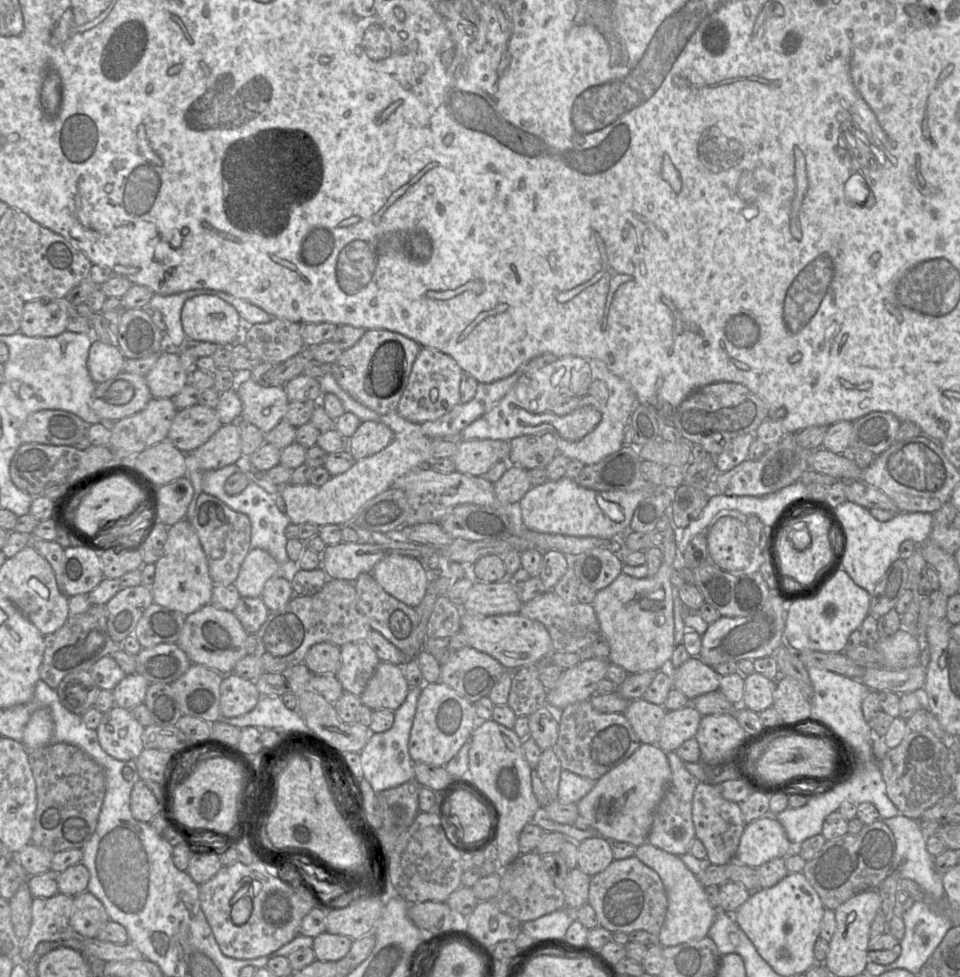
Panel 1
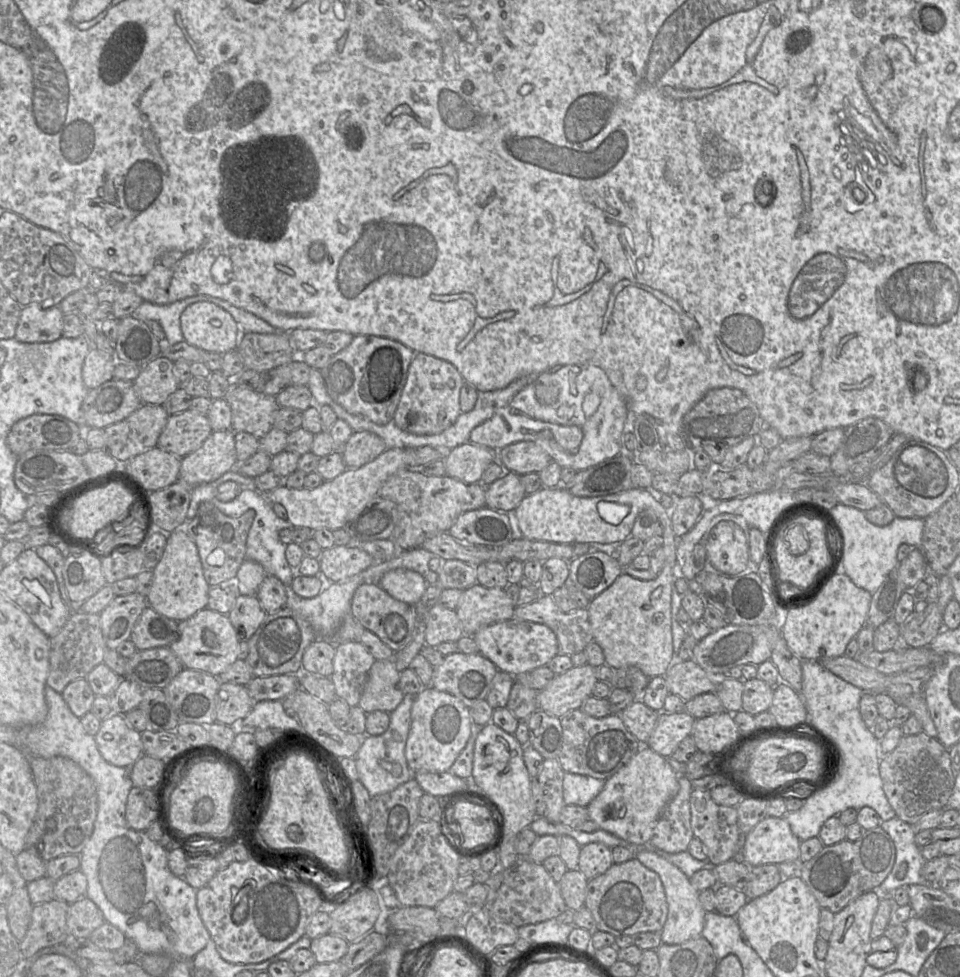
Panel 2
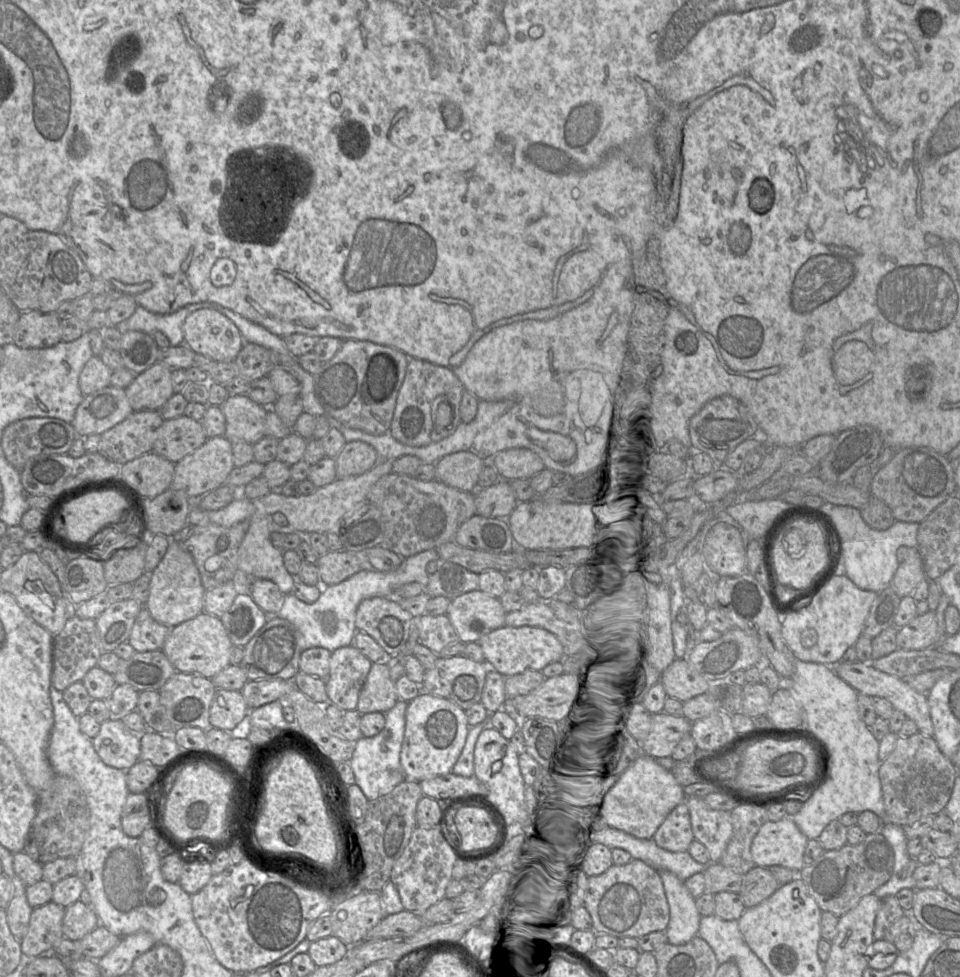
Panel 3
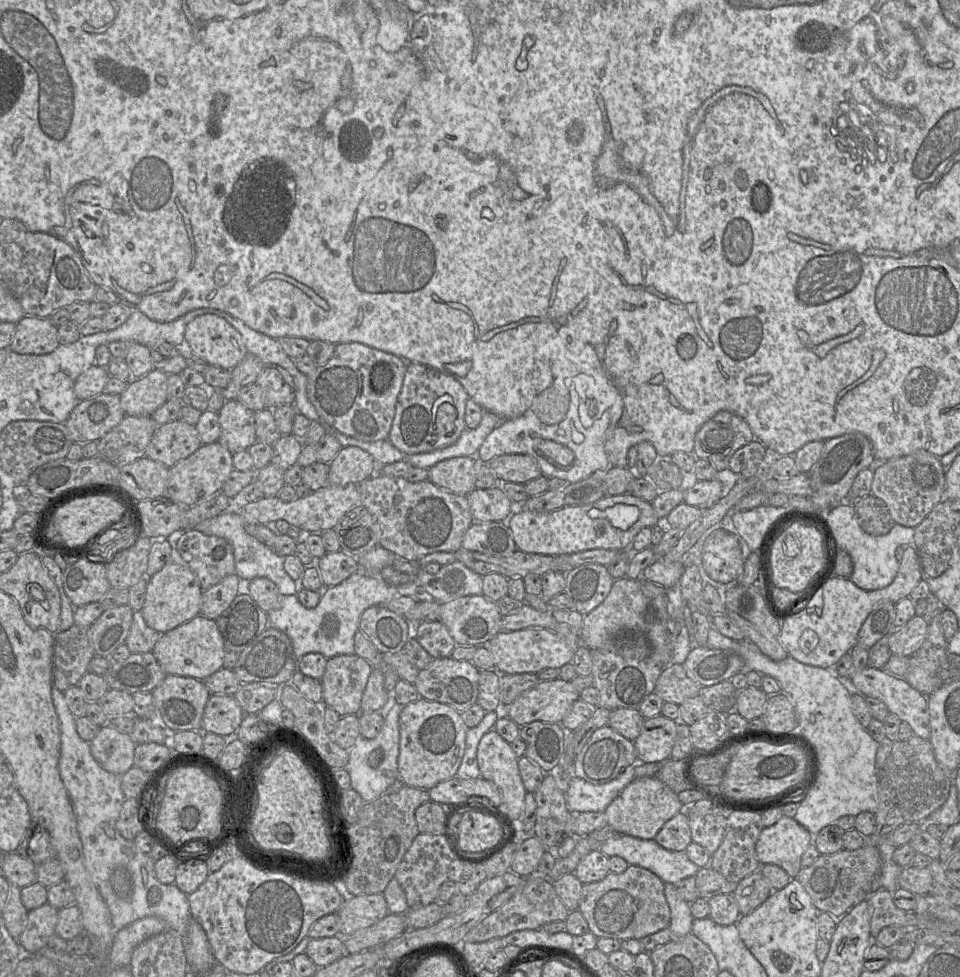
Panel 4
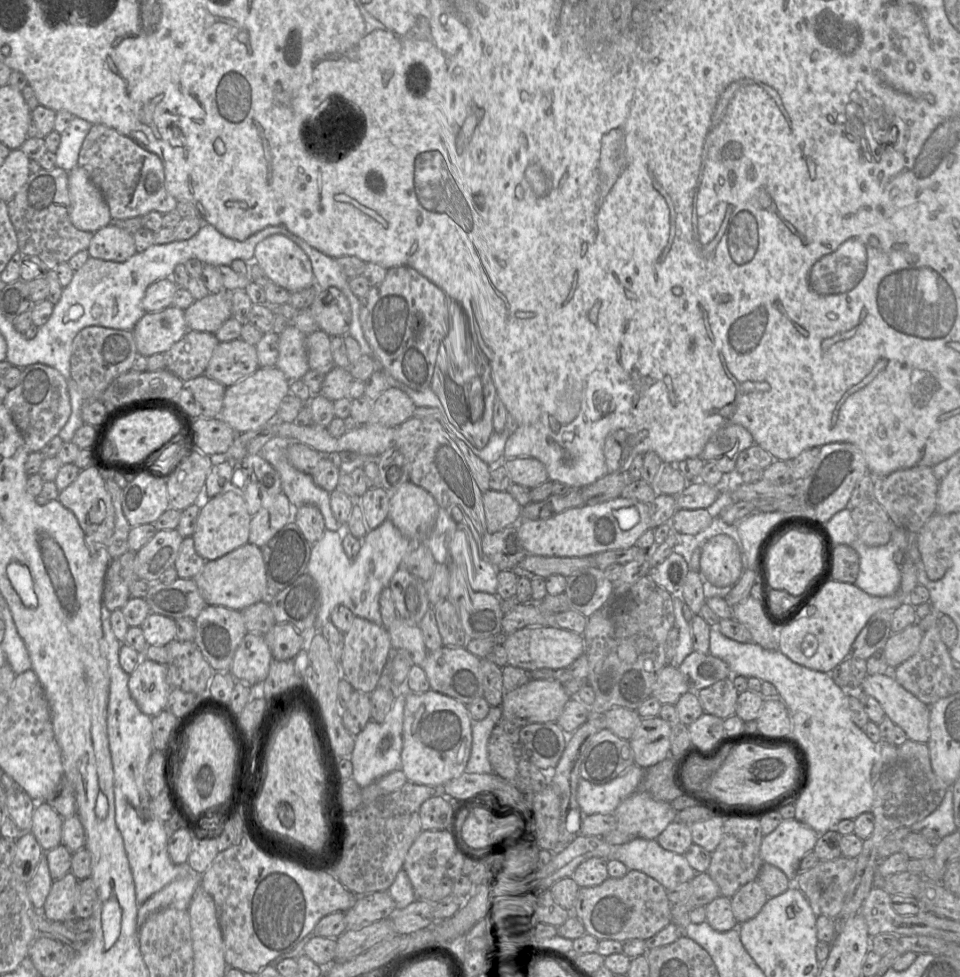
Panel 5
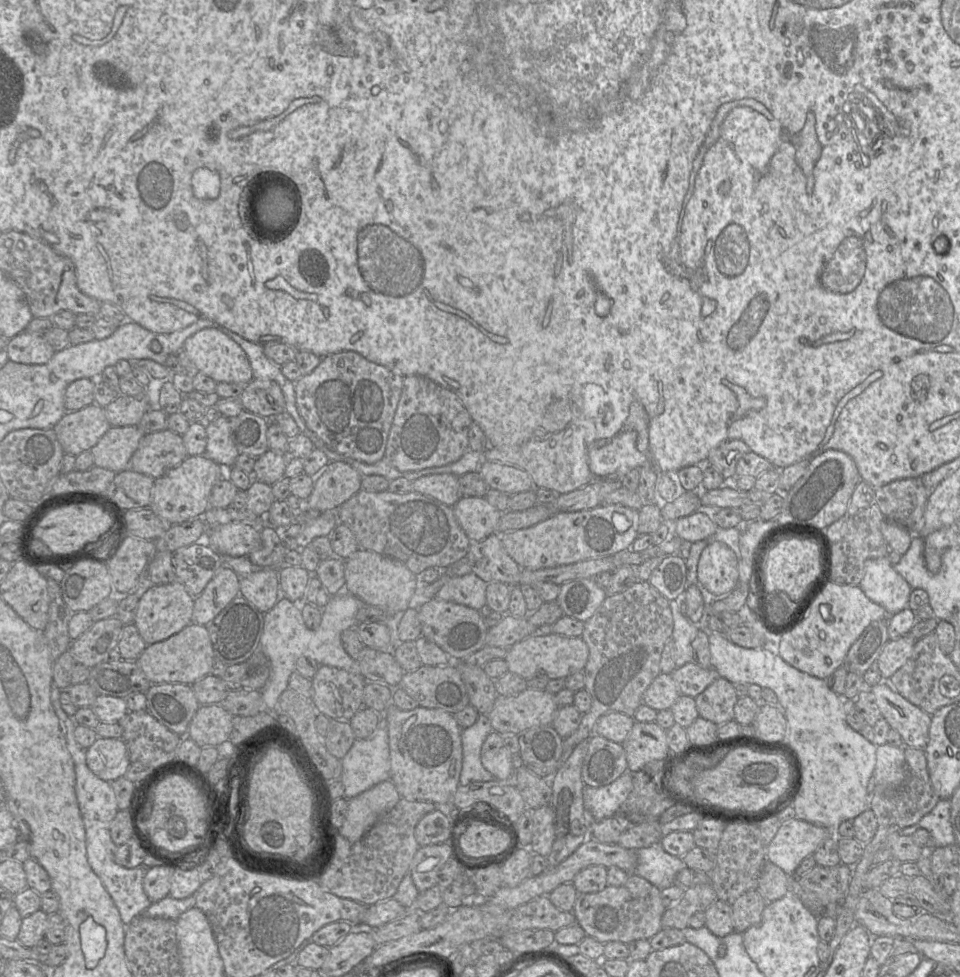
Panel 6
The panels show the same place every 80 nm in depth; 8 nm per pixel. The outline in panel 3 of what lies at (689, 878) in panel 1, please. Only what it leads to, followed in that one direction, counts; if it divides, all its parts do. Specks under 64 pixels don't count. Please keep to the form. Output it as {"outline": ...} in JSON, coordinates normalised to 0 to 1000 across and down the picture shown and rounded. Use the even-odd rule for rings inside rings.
{"outline":[[[685,892],[695,923],[698,940],[693,952],[695,964],[700,967],[711,967],[727,956],[730,937],[728,936],[724,919],[705,897],[697,892]]]}

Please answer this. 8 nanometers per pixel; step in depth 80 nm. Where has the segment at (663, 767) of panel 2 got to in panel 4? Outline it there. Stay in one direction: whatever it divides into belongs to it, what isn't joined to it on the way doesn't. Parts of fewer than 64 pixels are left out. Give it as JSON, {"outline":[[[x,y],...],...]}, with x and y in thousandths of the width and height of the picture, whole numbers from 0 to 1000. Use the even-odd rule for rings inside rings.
{"outline":[[[683,794],[668,795],[655,801],[633,824],[629,832],[632,842],[645,854],[653,854],[667,859],[681,859],[692,843],[714,830],[706,813]]]}

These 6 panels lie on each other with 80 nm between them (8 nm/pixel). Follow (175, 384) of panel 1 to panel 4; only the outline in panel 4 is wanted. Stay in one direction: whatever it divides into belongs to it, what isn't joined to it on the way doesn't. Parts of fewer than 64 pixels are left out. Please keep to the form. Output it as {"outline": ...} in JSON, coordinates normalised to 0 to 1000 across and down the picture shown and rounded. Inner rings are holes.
{"outline":[[[159,377],[152,384],[136,388],[125,404],[132,426],[157,426],[175,409],[175,384]]]}

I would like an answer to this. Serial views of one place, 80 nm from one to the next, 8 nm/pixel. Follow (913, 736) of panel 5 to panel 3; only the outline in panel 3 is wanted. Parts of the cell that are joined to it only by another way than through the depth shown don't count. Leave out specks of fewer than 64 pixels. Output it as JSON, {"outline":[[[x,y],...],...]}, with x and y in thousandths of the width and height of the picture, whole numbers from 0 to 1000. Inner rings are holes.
{"outline":[[[891,677],[889,679],[874,678],[869,682],[870,689],[881,699],[888,702],[894,709],[905,713],[916,712],[924,715],[933,727],[940,728],[945,735],[951,737],[956,748],[966,753],[973,753],[973,744],[969,733],[969,724],[966,710],[955,708],[942,695],[916,687],[906,679]]]}

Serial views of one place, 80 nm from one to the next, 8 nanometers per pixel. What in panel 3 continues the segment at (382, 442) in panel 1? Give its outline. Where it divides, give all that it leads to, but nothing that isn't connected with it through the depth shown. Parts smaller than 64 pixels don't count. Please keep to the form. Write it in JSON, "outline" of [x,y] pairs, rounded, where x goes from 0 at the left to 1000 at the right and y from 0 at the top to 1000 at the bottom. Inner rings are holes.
{"outline":[[[378,451],[360,452],[349,468],[351,489],[378,485],[396,472],[393,462]]]}

